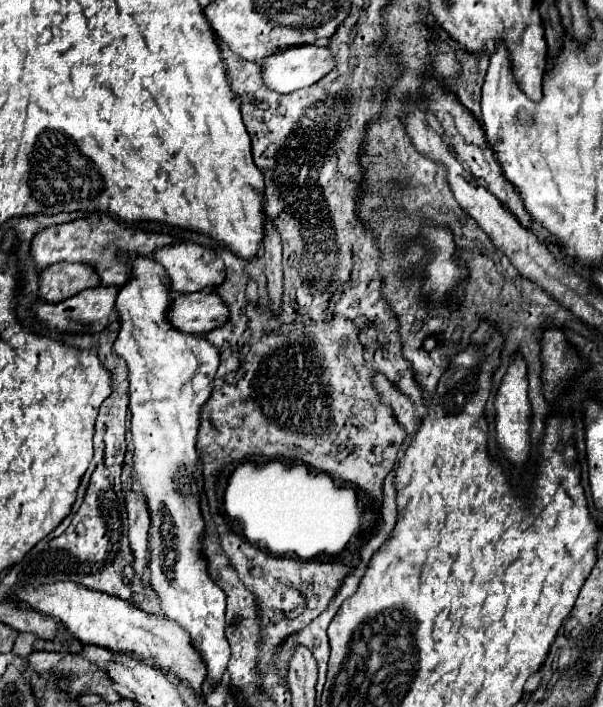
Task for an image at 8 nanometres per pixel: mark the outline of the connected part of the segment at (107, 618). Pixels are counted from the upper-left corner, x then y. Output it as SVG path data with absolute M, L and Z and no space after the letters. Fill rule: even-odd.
M70 581L54 585L16 585L16 595L40 613L58 617L78 641L112 651L134 651L140 657L154 657L164 669L176 673L180 679L188 681L192 689L200 691L206 675L204 663L190 645L188 633L174 621L168 621L162 615L148 615L122 599Z

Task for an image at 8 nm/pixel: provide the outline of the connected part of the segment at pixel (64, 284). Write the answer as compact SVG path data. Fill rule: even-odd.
M54 263L40 273L38 297L46 303L60 303L96 285L100 285L100 279L90 265Z

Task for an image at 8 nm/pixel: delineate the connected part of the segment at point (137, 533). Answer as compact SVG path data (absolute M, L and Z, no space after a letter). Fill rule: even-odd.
M132 489L126 495L126 509L128 509L128 539L134 555L134 573L138 579L144 577L144 567L148 563L148 529L150 517L146 503L138 489Z

